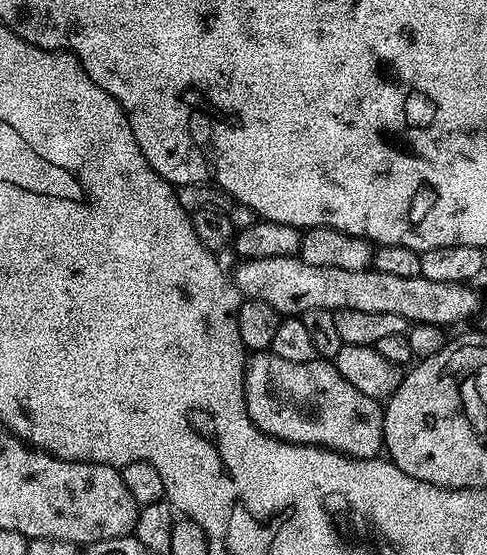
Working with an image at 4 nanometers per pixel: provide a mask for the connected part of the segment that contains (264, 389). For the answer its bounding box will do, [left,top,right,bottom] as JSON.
[244,352,384,458]

